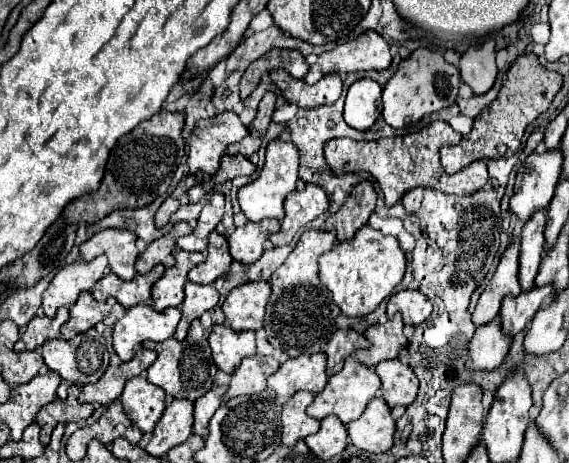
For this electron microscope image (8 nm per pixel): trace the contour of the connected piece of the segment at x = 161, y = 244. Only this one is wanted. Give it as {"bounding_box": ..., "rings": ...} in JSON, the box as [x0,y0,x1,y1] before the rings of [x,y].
{"bounding_box":[136,232,176,274],"rings":[[[170,232],[154,242],[148,244],[148,248],[138,256],[136,260],[136,270],[138,274],[146,274],[150,272],[156,264],[164,264],[164,266],[172,266],[174,258],[172,258],[172,250],[176,244],[176,234]]]}

